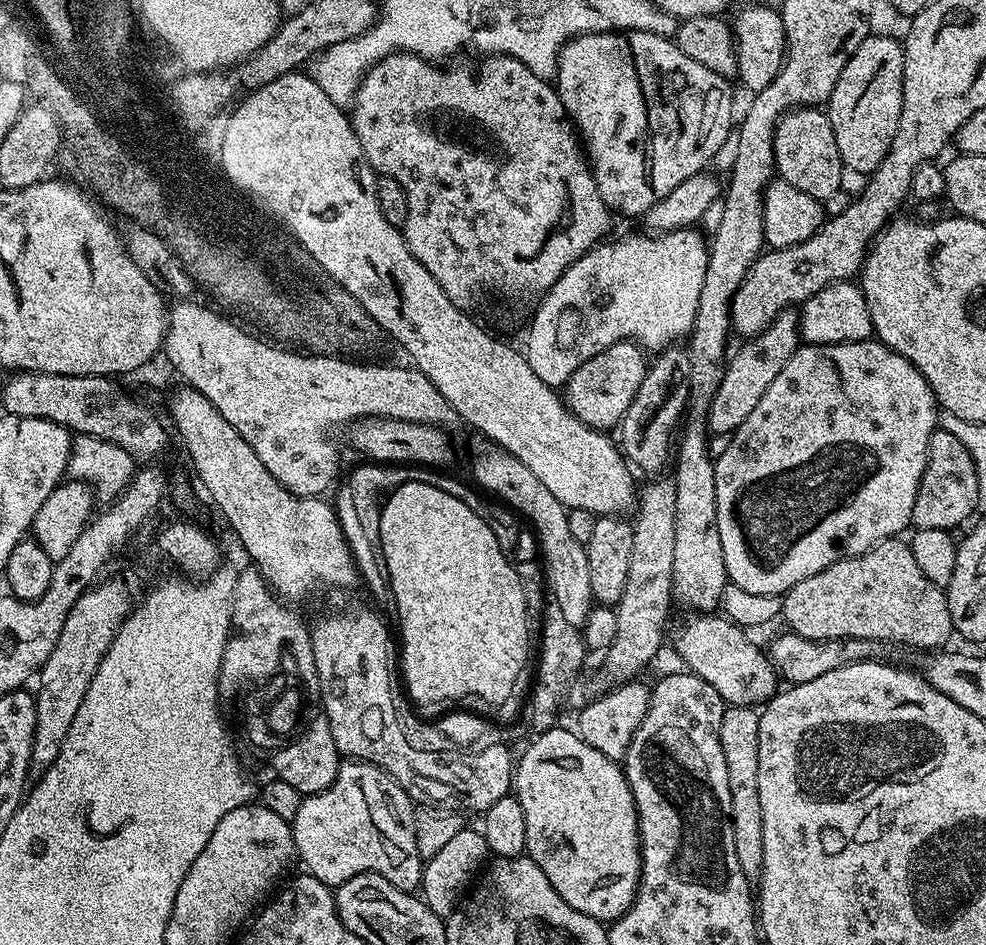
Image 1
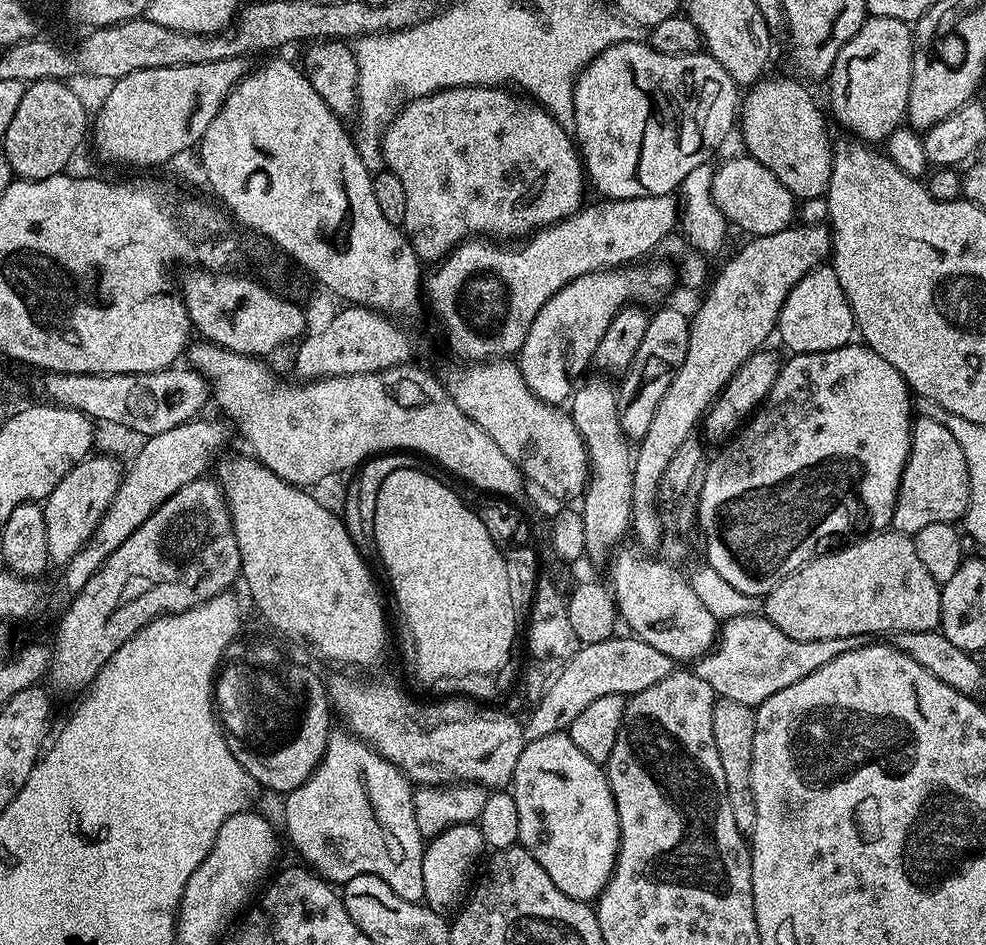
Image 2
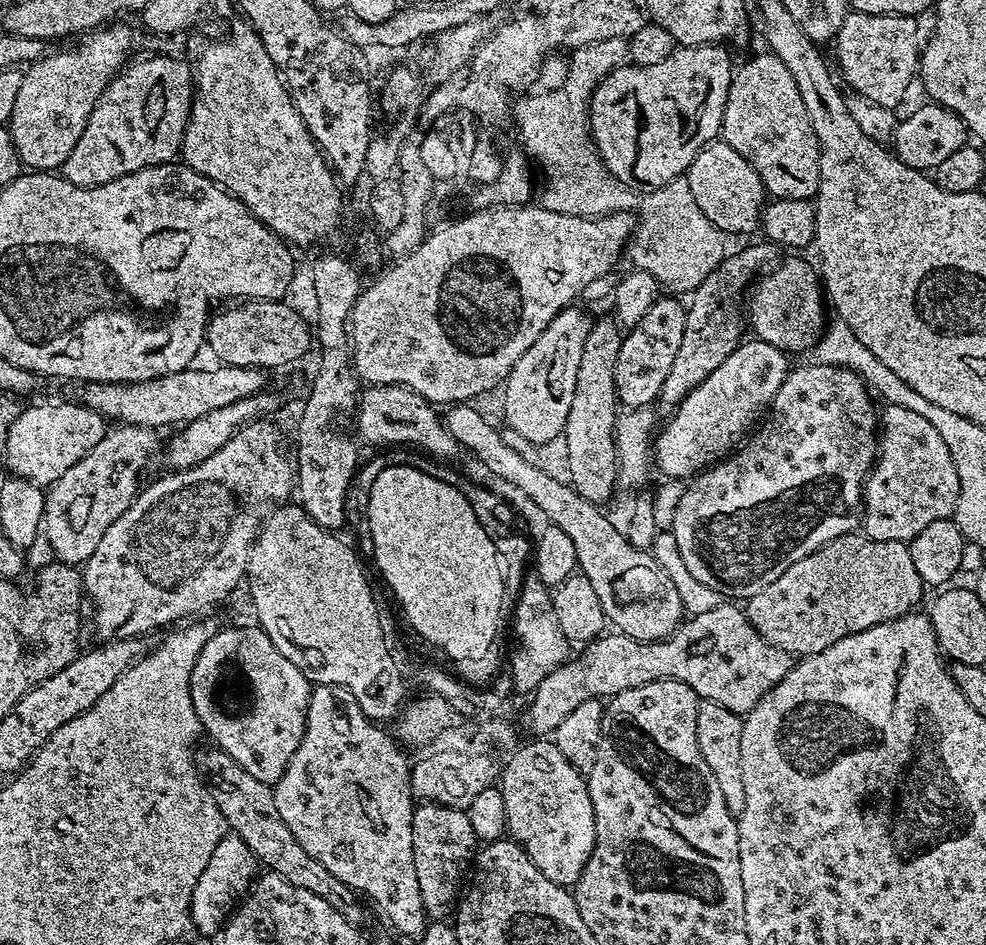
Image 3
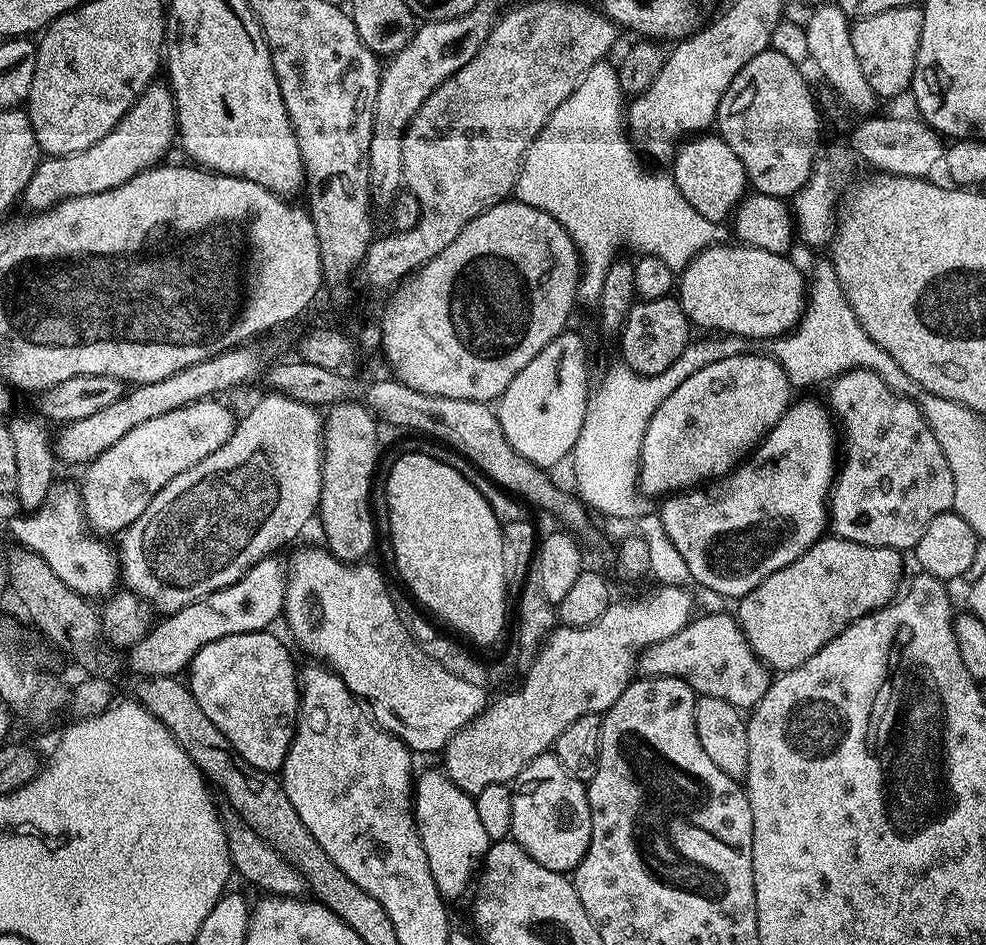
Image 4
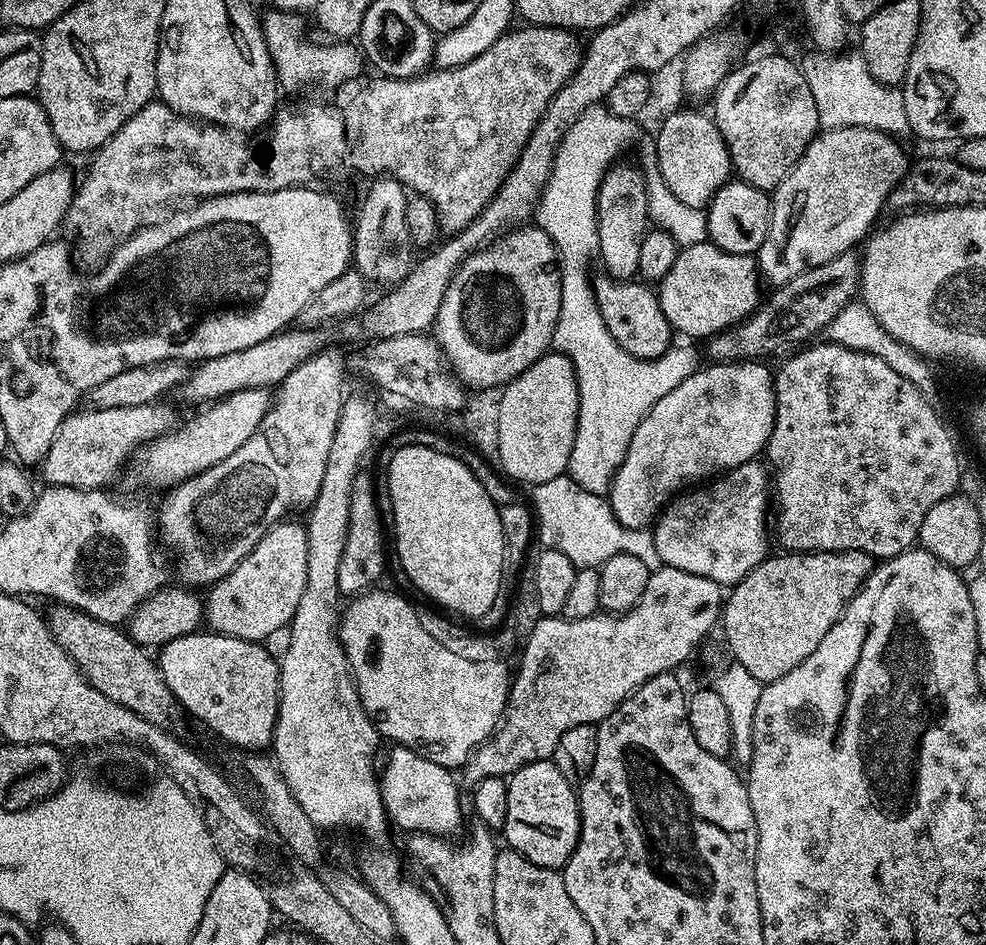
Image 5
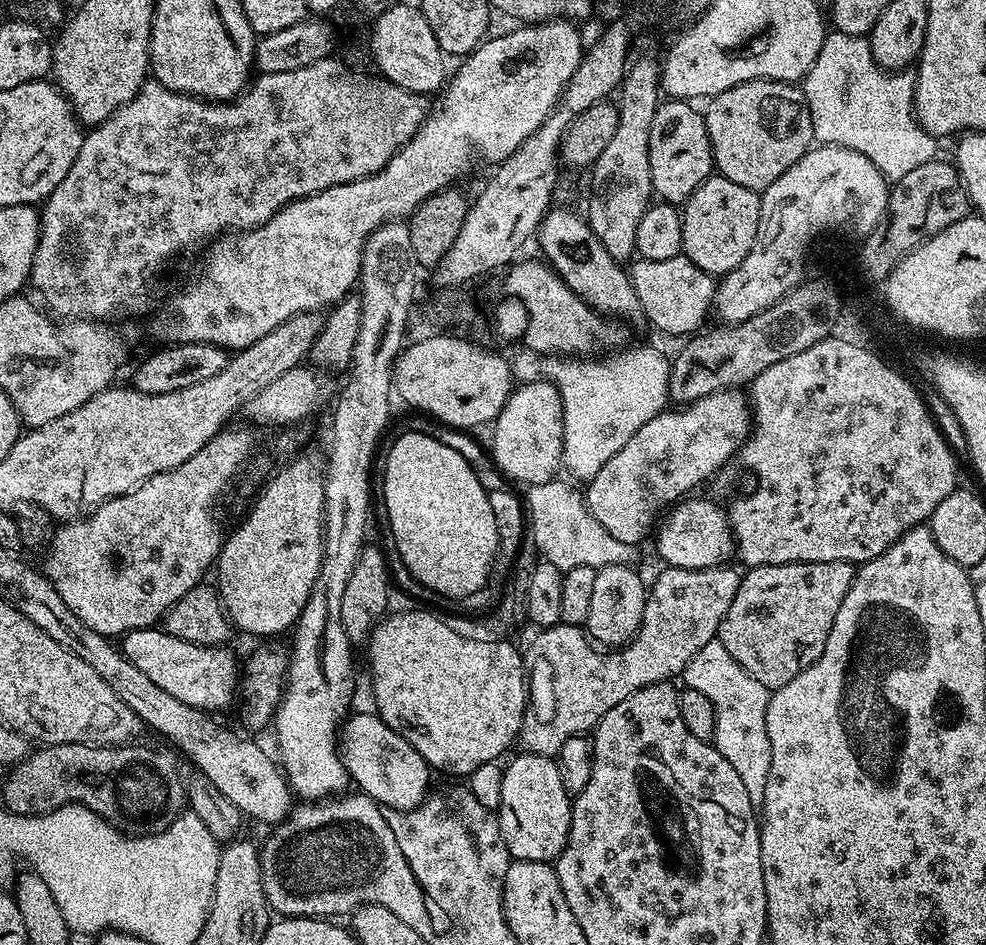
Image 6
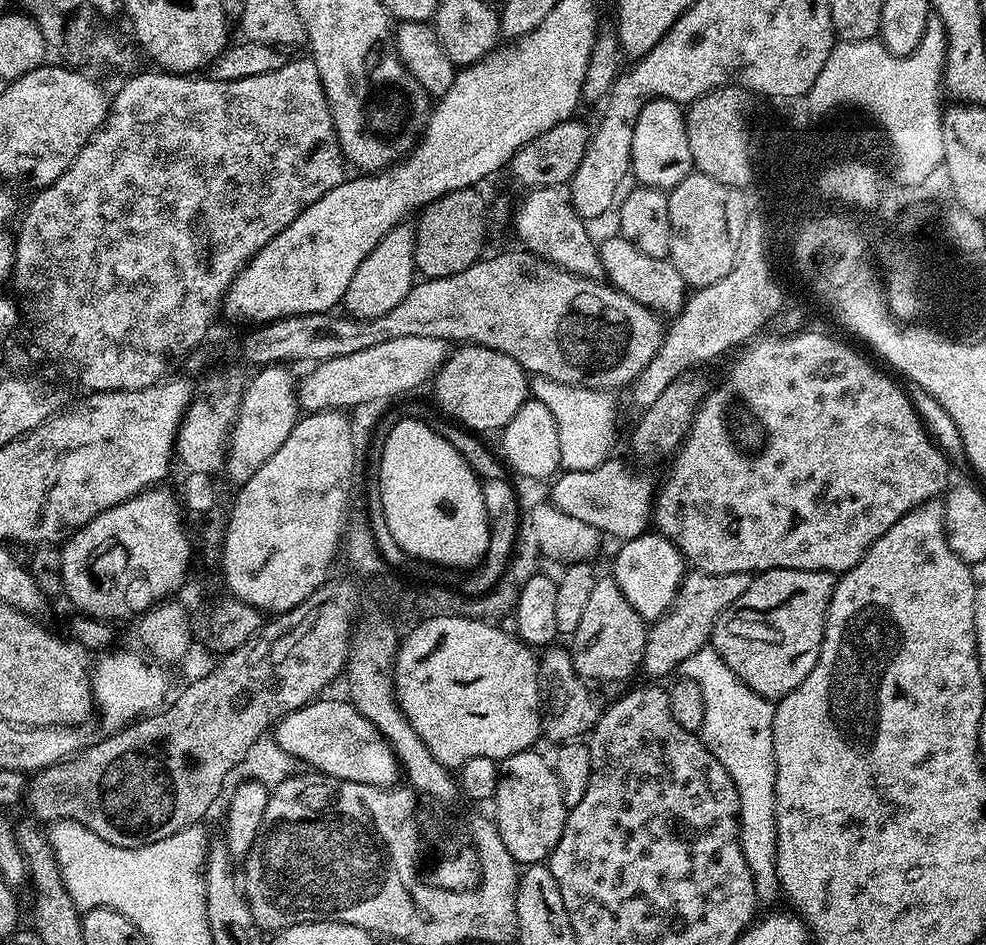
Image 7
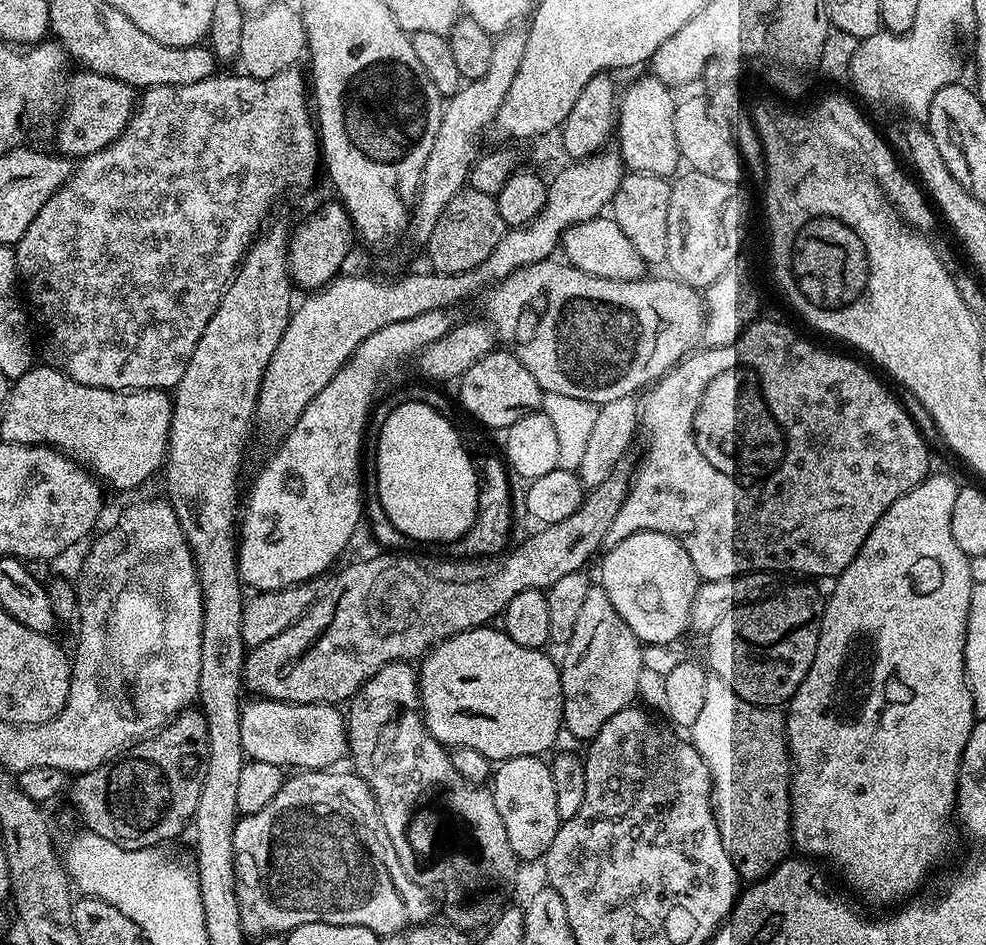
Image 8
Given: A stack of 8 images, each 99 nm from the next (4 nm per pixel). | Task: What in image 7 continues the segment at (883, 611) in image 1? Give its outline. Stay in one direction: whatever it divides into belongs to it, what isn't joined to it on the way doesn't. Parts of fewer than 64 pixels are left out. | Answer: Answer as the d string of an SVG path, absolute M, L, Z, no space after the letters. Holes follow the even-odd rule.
M775 568L774 570L766 570L765 572L753 575L750 586L746 586L746 590L742 590L740 597L726 610L722 610L722 614L716 620L716 625L712 631L710 647L720 655L722 662L726 662L726 666L730 666L730 670L734 670L734 674L738 674L738 678L742 678L742 682L746 682L746 686L750 686L750 690L762 694L767 700L773 702L782 699L783 696L790 694L798 686L802 686L802 682L806 682L806 674L810 674L810 670L814 670L814 662L818 662L818 654L824 641L824 623L828 617L830 598L836 589L836 582L837 577L833 573L819 572L818 570Z

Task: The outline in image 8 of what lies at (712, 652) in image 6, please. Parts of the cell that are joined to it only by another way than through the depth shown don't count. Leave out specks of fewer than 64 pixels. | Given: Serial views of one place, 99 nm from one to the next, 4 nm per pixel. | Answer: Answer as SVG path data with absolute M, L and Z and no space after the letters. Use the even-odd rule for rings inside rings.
M709 675L706 682L706 699L698 722L690 729L692 745L702 754L712 775L712 803L716 825L722 834L722 842L734 862L741 881L763 880L790 848L792 834L792 761L788 755L788 738L784 735L784 716L770 708L759 708L746 702L722 682L722 678Z

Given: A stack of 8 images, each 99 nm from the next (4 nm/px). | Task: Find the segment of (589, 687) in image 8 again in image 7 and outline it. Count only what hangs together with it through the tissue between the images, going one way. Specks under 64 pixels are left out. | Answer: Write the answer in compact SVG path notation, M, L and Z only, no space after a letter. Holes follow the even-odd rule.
M601 575L594 582L594 590L590 593L582 619L578 621L578 630L574 630L570 637L572 665L576 667L580 679L585 682L597 680L600 684L616 684L619 680L630 679L632 671L635 668L637 671L643 665L648 630L649 625L638 614L638 610L634 610L634 606L630 606L630 602L626 602L626 594L622 594L622 590L618 588L618 582L612 579L611 575Z

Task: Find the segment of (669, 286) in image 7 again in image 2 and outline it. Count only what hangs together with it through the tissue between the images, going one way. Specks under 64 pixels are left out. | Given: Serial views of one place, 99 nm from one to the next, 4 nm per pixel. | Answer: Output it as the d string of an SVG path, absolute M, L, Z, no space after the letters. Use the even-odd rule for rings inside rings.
M821 266L807 272L786 298L780 311L778 340L785 344L789 353L825 352L853 343L857 335L856 319L850 302L838 282L838 274L831 266Z

